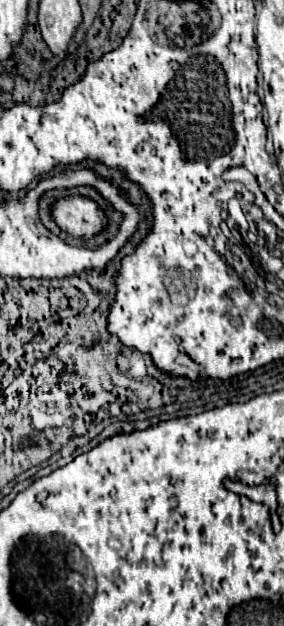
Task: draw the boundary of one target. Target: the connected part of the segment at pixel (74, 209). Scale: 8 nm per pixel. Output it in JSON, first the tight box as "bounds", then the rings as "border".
{"bounds":[54,196,104,238],"border":[[[84,196],[56,200],[54,218],[62,230],[78,238],[90,238],[104,228],[102,212]]]}

